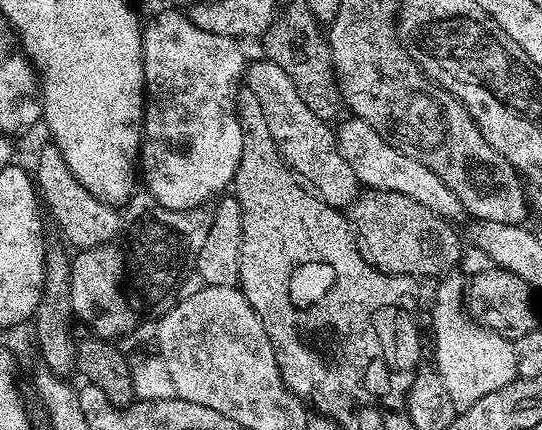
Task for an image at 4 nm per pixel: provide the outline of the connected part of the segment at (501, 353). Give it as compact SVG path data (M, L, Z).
M459 272L440 277L437 285L435 307L431 310L431 326L435 329L433 370L445 384L455 407L466 408L480 400L481 396L486 396L516 379L515 369L519 361L515 355L515 343L467 317L463 304L465 278Z

